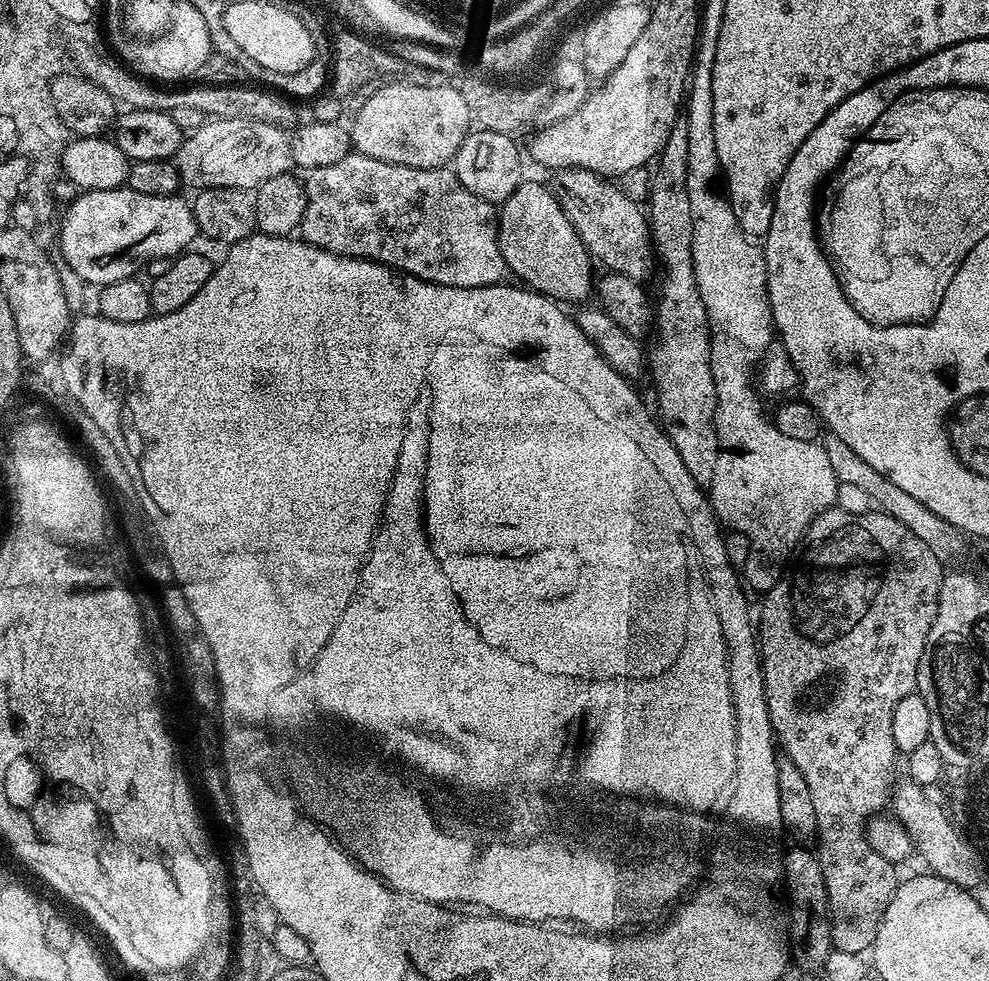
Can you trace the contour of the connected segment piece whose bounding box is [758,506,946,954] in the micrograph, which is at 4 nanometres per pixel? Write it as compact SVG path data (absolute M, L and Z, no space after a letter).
M833 506L827 508L824 512L820 512L810 522L810 526L804 532L804 537L800 539L799 544L796 545L796 551L792 553L783 576L776 585L763 593L762 600L764 605L758 608L758 647L760 650L760 658L764 661L764 685L766 686L766 706L770 710L770 722L772 723L772 730L776 733L776 738L779 747L786 753L787 760L793 763L798 768L799 773L803 778L806 778L807 788L810 789L811 801L814 802L815 813L817 814L817 832L815 839L820 842L818 847L818 855L820 858L820 865L822 866L822 878L826 882L826 894L828 895L828 919L832 921L832 947L835 950L846 950L846 954L864 954L871 949L872 943L876 940L878 934L878 926L882 922L882 914L886 914L886 906L890 906L890 898L896 892L898 887L898 879L896 880L897 869L886 858L882 858L882 854L878 854L878 850L874 850L870 846L868 837L868 821L873 816L877 815L881 810L887 809L890 804L890 797L894 792L894 779L892 775L896 772L896 759L898 753L894 746L894 706L898 706L898 702L902 702L902 698L906 698L906 694L916 691L916 675L918 674L918 662L922 658L922 650L926 646L926 638L930 634L930 626L934 626L934 618L938 610L938 594L942 590L942 582L946 575L945 565L940 563L938 558L934 558L934 550L930 550L930 546L926 546L926 542L922 542L922 538L918 538L918 534L906 530L906 526L902 526L902 522L898 522L898 518L890 518L886 513L879 510L871 510L866 513L847 513L846 510Z

